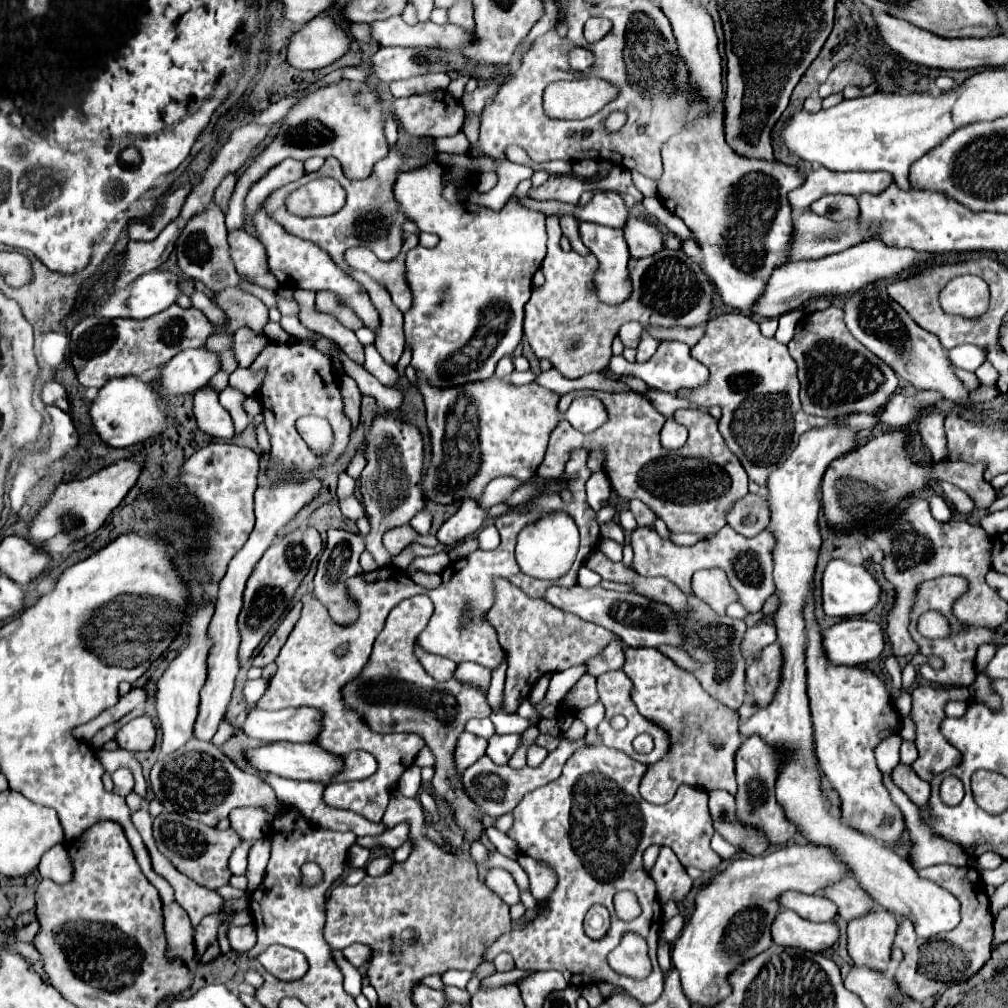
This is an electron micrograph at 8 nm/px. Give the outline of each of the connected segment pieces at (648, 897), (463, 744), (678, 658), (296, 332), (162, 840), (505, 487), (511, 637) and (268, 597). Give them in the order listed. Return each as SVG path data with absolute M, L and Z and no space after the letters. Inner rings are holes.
M604 745L586 746L572 754L572 759L568 759L562 775L556 781L550 781L548 785L538 787L538 789L524 795L524 799L512 811L514 813L514 827L508 831L508 835L518 843L518 847L524 855L546 861L558 873L558 887L552 893L550 901L546 905L540 905L536 921L532 921L526 927L514 927L510 933L502 935L486 951L486 959L494 959L498 953L506 951L514 957L518 969L556 970L563 975L564 973L580 975L580 977L584 977L584 979L580 979L582 983L604 979L612 985L622 987L624 991L628 991L636 999L640 999L642 1003L652 1003L660 997L664 973L656 961L656 943L658 943L658 931L662 925L662 921L660 921L662 919L662 905L656 899L654 881L650 881L650 875L642 865L642 853L646 851L646 847L650 847L654 843L668 845L680 857L680 863L684 867L696 867L702 871L710 871L710 869L718 867L722 863L722 859L710 849L710 839L712 839L714 827L712 827L712 817L708 811L708 793L704 789L680 785L672 801L668 801L664 805L652 805L652 803L644 801L638 793L640 779L646 771L648 771L646 763L632 759L624 751L618 751L618 749L608 748ZM626 889L634 891L638 895L640 905L642 905L642 915L630 923L620 921L616 917L616 911L612 905L614 893L626 891ZM596 903L602 903L610 911L610 929L606 931L606 935L602 939L590 939L582 929L582 921L584 921L586 911ZM624 931L636 931L638 935L642 935L648 941L650 959L654 965L654 971L648 979L642 979L642 981L628 979L626 975L620 975L608 967L606 955L608 955L608 951L612 951L612 947L616 947L616 943L620 943L620 935Z
M464 731L458 739L458 745L456 745L456 767L458 767L458 771L464 771L472 763L476 763L486 753L486 743L488 743L486 739Z
M658 647L658 649L666 653L674 663L678 663L688 673L696 673L700 669L700 663L696 663L684 649L678 649L678 647Z
M282 316L280 325L294 338L304 339L311 335L311 332L300 323L298 316Z
M162 811L158 817L154 817L154 839L160 853L168 857L178 871L182 871L184 875L188 875L190 879L208 889L218 889L222 885L228 885L232 877L228 859L242 841L240 835L232 829L220 831L218 827L208 827L200 821L188 819L186 815L168 813L168 811Z
M498 477L494 479L486 489L484 489L484 495L478 497L476 501L482 505L482 507L492 507L496 503L502 503L506 501L518 487L522 487L524 481L520 479L514 479L514 477Z
M504 579L496 581L496 601L492 609L482 615L482 619L496 629L502 649L508 653L504 691L506 711L516 711L522 697L530 695L534 683L542 675L582 665L588 659L600 655L600 651L604 651L604 647L608 647L616 639L616 635L612 635L608 629L586 623L576 615L568 615L566 611L552 607L544 599L532 599Z
M312 527L308 529L296 529L290 535L278 539L268 551L262 555L262 559L256 563L246 589L244 589L244 607L238 615L238 631L240 631L240 647L238 647L238 661L244 665L254 657L256 647L272 635L278 621L284 617L298 585L302 583L304 575L310 569L310 563L322 549L320 533Z

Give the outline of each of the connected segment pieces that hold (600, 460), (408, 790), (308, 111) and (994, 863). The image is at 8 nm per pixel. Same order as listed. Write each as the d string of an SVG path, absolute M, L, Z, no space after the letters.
M602 449L600 451L592 451L590 457L588 457L588 469L592 473L596 473L596 471L602 471L602 467L604 467L604 451Z
M410 765L408 771L404 771L400 777L400 793L404 797L416 797L418 791L420 791L420 767Z
M348 79L324 87L290 109L290 113L282 119L280 131L272 145L262 155L258 155L240 177L226 213L226 227L228 231L234 231L244 225L244 197L248 189L282 159L292 157L306 161L314 155L320 155L324 159L336 157L348 179L364 179L372 173L372 167L388 155L388 149L390 147L384 137L384 105L376 87L372 87L370 83L356 83Z
M984 853L984 855L980 855L980 857L976 859L974 869L976 869L978 873L982 873L982 871L986 871L986 869L996 869L996 867L1000 867L1002 861L1004 861L1004 859L1002 859L1000 855L996 855L996 853Z

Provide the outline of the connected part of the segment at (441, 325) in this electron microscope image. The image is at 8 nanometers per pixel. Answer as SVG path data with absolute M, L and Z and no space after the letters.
M430 163L416 171L404 171L398 175L394 195L420 229L434 229L440 243L432 249L414 247L408 251L408 285L414 295L414 305L404 313L406 343L412 349L412 367L436 387L450 387L460 383L484 381L492 377L496 363L510 355L522 341L524 305L530 299L532 275L540 269L546 255L546 227L544 213L526 209L510 199L502 211L492 211L476 203L448 203L442 197L444 169Z

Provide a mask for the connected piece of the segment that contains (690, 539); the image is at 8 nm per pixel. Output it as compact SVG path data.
M680 533L680 535L672 535L670 537L676 545L694 545L694 543L698 543L698 541L702 541L704 539L704 535L696 535L696 533Z

